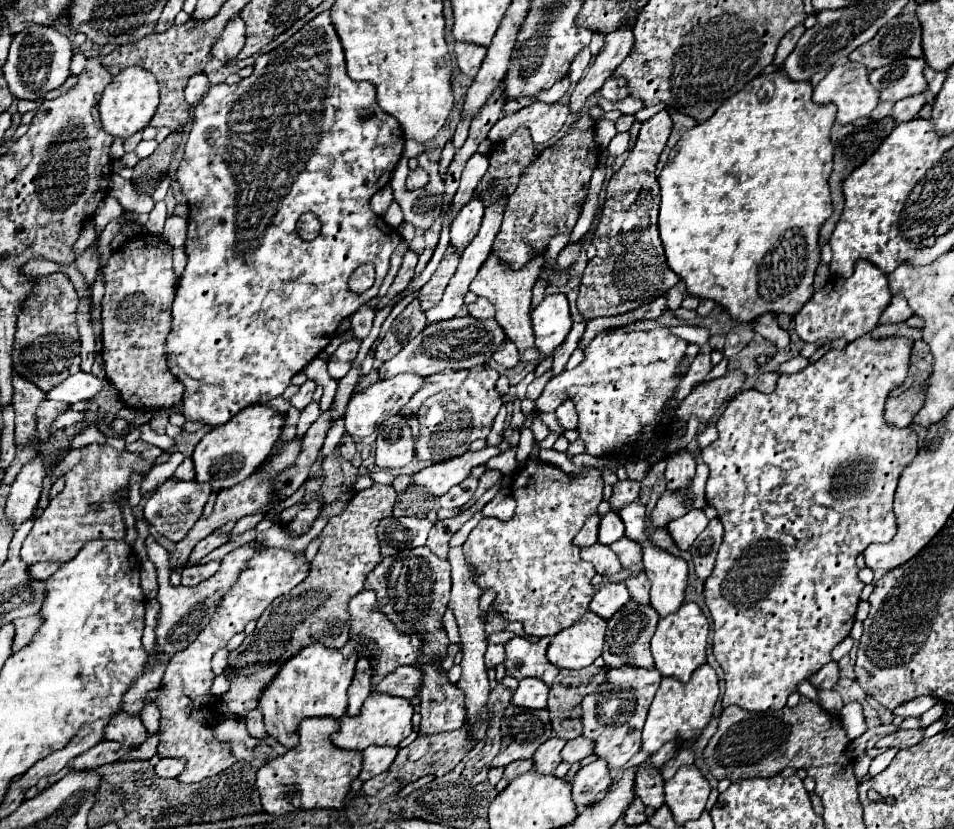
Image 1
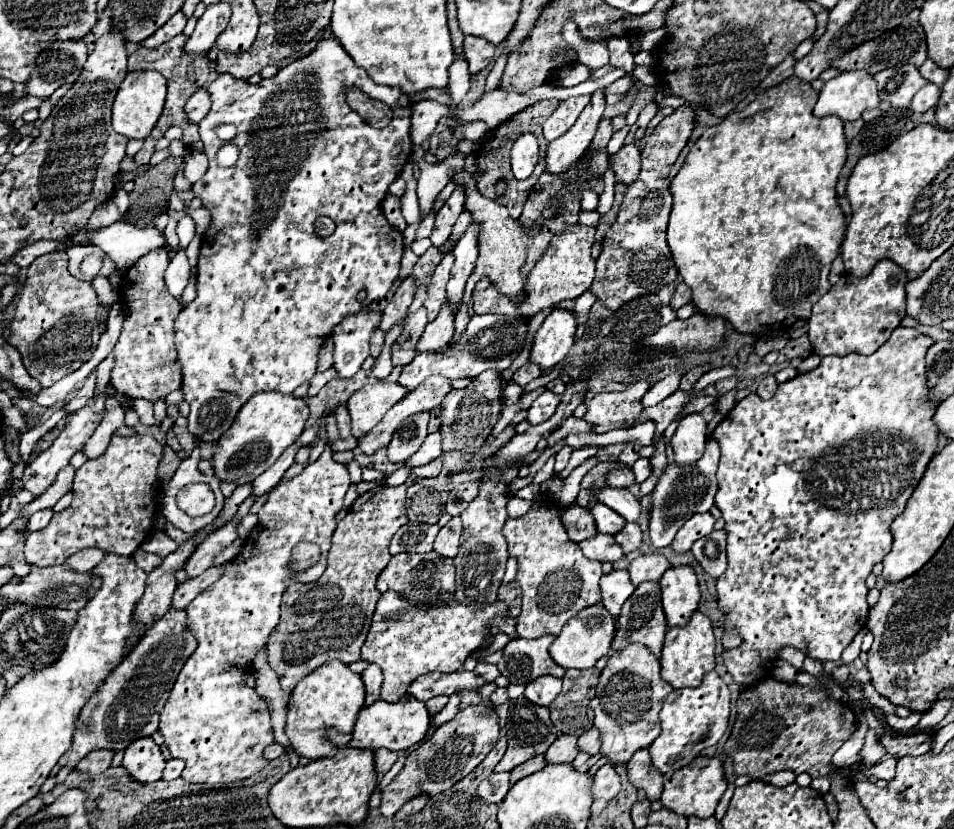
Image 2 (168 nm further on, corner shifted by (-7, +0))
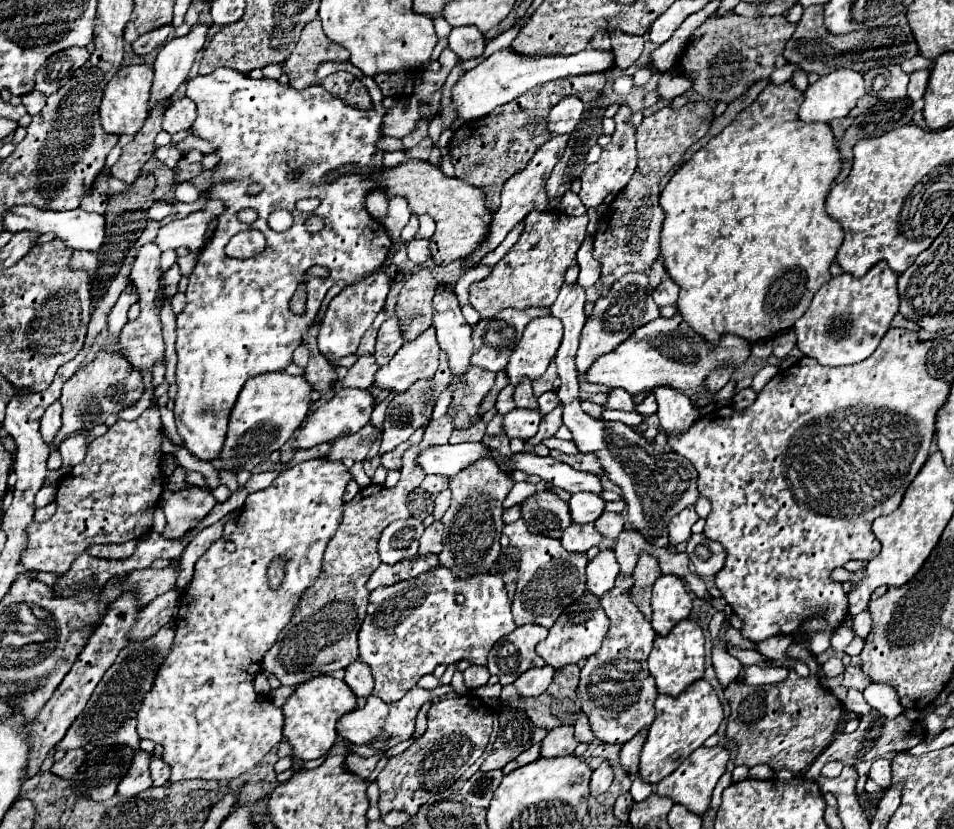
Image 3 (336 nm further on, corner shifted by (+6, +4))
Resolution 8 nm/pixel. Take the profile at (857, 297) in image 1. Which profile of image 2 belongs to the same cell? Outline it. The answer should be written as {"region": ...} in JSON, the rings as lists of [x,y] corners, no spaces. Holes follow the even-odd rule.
{"region":[[[880,260],[864,278],[842,274],[812,308],[808,338],[814,352],[818,356],[846,356],[852,352],[862,356],[874,354],[906,316],[906,282],[908,274],[892,260]]]}

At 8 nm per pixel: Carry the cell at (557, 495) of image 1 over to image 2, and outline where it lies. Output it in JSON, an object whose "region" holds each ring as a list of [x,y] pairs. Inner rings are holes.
{"region":[[[552,502],[530,510],[522,518],[508,520],[504,526],[508,552],[518,558],[516,582],[522,590],[522,614],[518,616],[518,634],[538,638],[544,634],[558,636],[562,626],[580,610],[600,602],[600,562],[588,560],[580,546],[568,540],[568,534],[558,518],[558,508]]]}

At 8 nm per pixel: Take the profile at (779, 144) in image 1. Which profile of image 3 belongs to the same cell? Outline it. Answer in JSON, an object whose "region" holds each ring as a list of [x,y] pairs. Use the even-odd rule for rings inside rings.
{"region":[[[771,82],[771,84],[767,84],[767,88],[757,96],[757,100],[749,108],[739,112],[737,118],[721,134],[711,138],[709,144],[705,144],[699,152],[695,152],[691,156],[691,160],[685,162],[671,176],[671,180],[667,182],[667,186],[661,192],[659,204],[665,210],[665,220],[663,220],[663,226],[661,226],[659,248],[661,248],[661,256],[663,256],[663,262],[665,262],[667,274],[681,288],[677,308],[679,308],[683,320],[691,328],[695,328],[697,334],[701,334],[703,338],[707,338],[715,344],[719,342],[721,334],[735,334],[735,336],[741,336],[749,342],[757,342],[757,340],[775,336],[781,330],[793,328],[797,318],[803,316],[803,310],[807,310],[815,292],[831,278],[829,266],[835,260],[835,254],[837,254],[837,250],[843,242],[843,228],[839,226],[839,222],[835,222],[825,212],[825,198],[827,198],[827,192],[831,188],[831,182],[841,172],[841,154],[835,146],[835,138],[831,134],[829,124],[823,124],[823,122],[809,124],[809,122],[799,120],[797,110],[799,110],[801,102],[803,102],[803,92],[797,90],[791,82],[785,82],[785,84],[773,84]]]}

